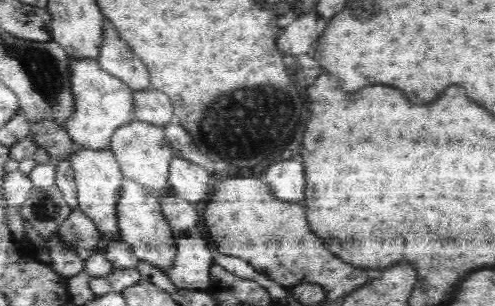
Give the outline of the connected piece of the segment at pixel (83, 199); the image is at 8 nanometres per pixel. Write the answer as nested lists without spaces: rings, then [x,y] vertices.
[[[82,147],[68,160],[70,160],[72,170],[74,170],[78,209],[94,221],[104,242],[121,240],[119,219],[116,218],[116,203],[119,202],[125,177],[114,152],[111,149],[88,150]]]

